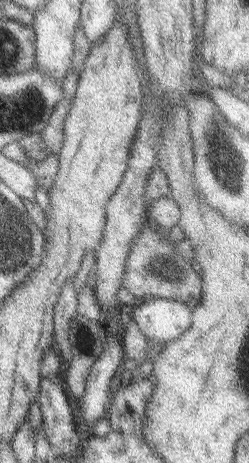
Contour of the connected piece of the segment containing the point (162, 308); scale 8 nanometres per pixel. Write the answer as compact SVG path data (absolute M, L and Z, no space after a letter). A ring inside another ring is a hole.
M147 298L133 310L129 320L139 326L149 342L165 345L191 325L192 310L182 301Z

